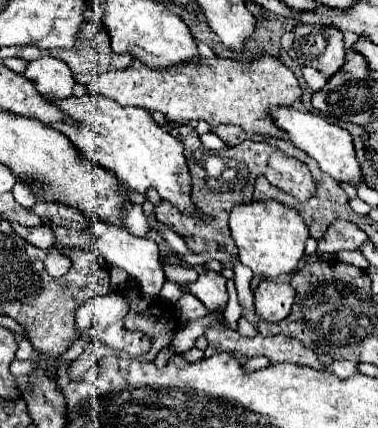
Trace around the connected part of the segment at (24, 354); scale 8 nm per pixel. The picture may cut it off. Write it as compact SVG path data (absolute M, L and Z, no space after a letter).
M26 338L20 340L18 352L16 352L16 360L42 360L42 358L46 358L46 356L40 354L38 350L34 350L32 344L30 344Z

